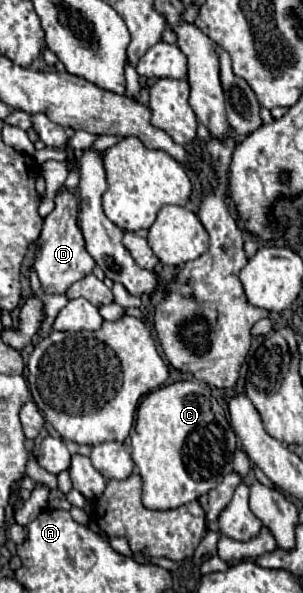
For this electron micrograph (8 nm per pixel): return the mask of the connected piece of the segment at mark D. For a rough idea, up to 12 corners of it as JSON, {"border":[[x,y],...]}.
{"border":[[62,188],[36,240],[44,294],[64,294],[96,266]]}

